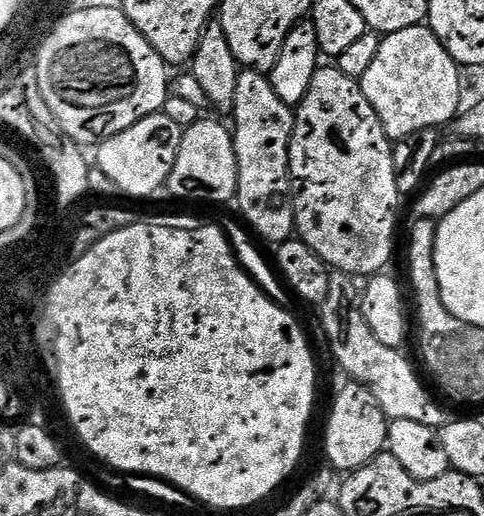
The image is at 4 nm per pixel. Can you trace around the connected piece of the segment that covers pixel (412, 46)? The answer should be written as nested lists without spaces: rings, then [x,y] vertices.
[[[425,24],[386,35],[373,63],[359,79],[362,94],[374,108],[393,142],[404,141],[423,130],[443,127],[458,117],[461,100],[460,66]]]

